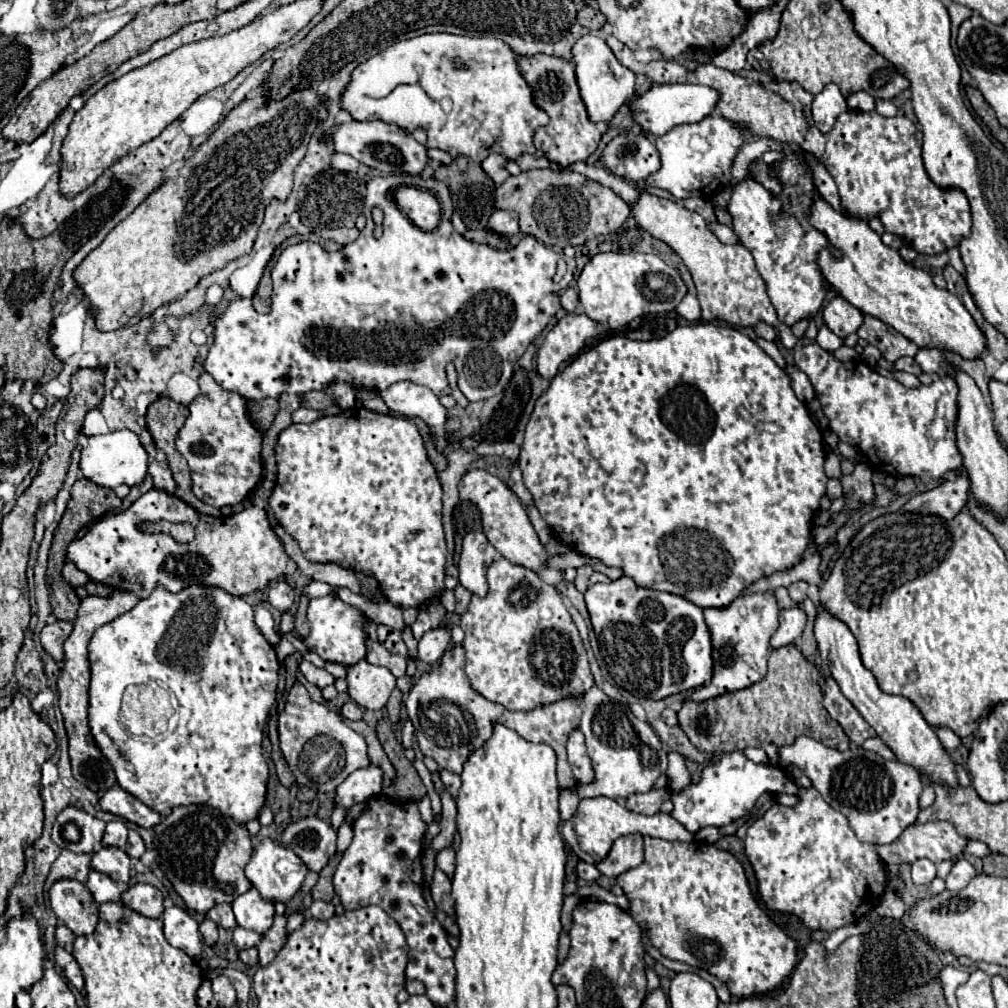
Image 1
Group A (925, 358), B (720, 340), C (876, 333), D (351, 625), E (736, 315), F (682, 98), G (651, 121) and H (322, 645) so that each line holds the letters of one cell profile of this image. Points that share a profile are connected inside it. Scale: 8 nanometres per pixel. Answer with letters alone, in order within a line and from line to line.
A
B
C
D H
E
F G

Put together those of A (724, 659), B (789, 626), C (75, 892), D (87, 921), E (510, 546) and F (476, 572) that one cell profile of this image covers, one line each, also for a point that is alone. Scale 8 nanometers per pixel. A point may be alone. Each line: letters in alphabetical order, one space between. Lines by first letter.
A
B
C D
E
F

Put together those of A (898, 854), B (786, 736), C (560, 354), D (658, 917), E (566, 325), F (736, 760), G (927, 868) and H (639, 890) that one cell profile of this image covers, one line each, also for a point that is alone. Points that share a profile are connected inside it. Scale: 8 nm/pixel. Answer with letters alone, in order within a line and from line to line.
A
B
C E
D H
F
G

